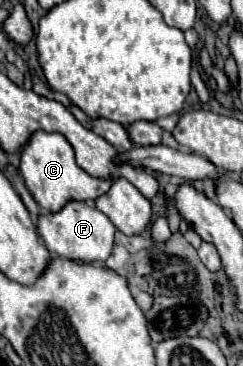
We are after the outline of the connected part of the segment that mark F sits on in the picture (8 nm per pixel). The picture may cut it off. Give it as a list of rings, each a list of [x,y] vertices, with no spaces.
[[[67,202],[67,206],[49,216],[39,216],[37,232],[41,240],[45,242],[47,250],[63,260],[93,264],[93,262],[105,262],[115,246],[115,224],[101,214],[93,204],[89,202]]]

